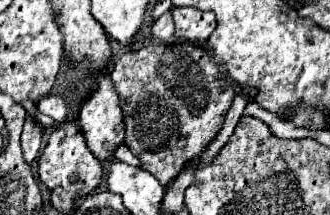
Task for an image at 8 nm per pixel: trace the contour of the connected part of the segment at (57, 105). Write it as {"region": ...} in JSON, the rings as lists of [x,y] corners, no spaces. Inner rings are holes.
{"region":[[[49,94],[45,98],[41,98],[37,102],[37,108],[41,114],[47,114],[51,116],[57,124],[63,124],[67,120],[67,104],[61,96],[55,96],[55,94]]]}

